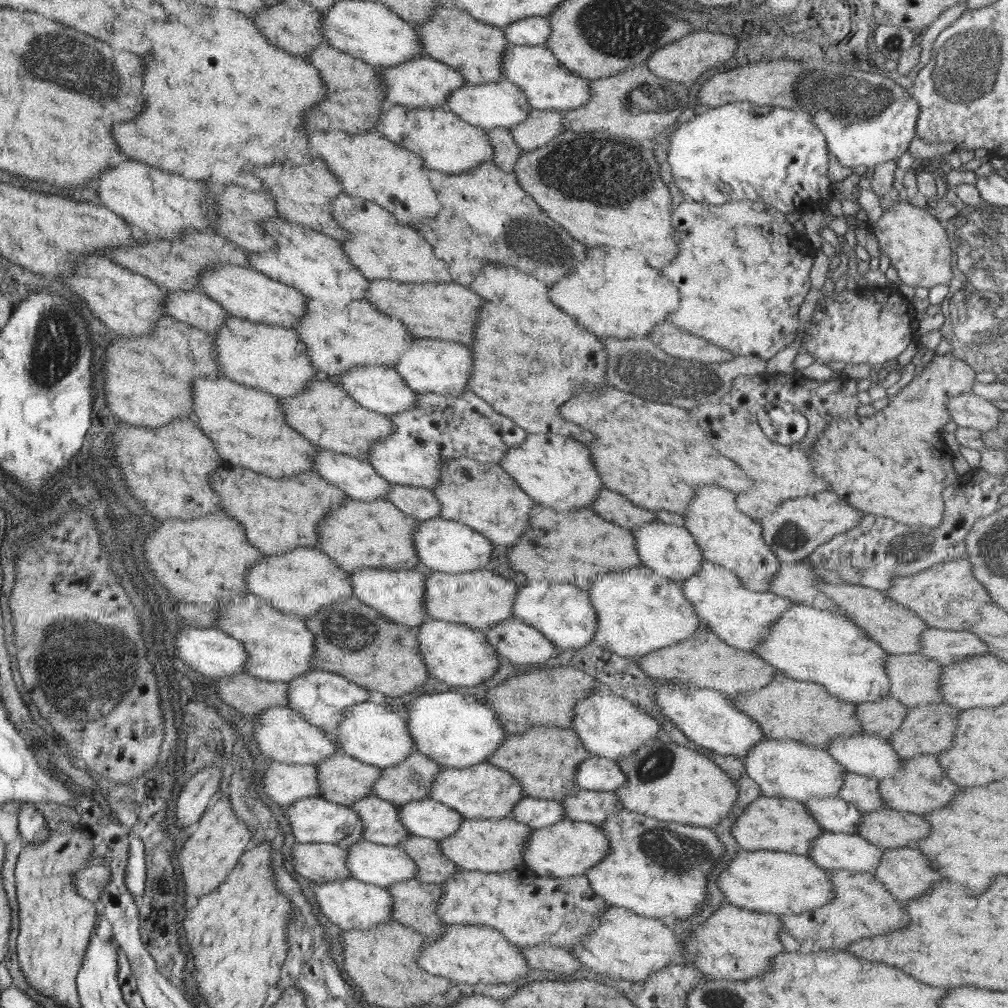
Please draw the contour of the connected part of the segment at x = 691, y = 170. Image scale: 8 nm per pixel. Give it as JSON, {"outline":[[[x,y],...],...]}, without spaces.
{"outline":[[[734,102],[716,109],[702,109],[698,114],[676,127],[668,138],[670,148],[666,153],[671,174],[687,201],[704,201],[721,205],[730,201],[750,199],[772,205],[780,212],[800,212],[802,206],[813,208],[834,198],[832,183],[828,179],[831,154],[824,134],[804,110],[778,106],[756,106],[750,102]]]}

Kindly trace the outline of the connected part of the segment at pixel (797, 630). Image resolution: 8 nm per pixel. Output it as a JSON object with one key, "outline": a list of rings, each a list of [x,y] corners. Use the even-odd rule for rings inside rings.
{"outline":[[[794,603],[771,624],[768,635],[754,653],[786,678],[826,686],[828,694],[836,700],[852,702],[854,706],[858,703],[878,702],[891,689],[889,674],[885,669],[889,653],[858,627],[842,613],[839,615]]]}

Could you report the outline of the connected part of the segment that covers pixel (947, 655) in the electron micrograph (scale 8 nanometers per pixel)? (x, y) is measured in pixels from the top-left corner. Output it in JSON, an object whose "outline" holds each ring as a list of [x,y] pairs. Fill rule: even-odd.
{"outline":[[[926,628],[920,635],[921,650],[918,653],[926,655],[942,665],[954,664],[975,654],[990,652],[989,648],[976,634],[972,632],[954,632],[954,630],[938,630]]]}

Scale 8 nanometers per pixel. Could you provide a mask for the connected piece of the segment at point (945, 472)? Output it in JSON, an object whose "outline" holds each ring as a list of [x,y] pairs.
{"outline":[[[928,355],[920,360],[915,377],[874,418],[839,418],[830,422],[813,446],[811,461],[815,474],[829,484],[830,490],[864,514],[887,515],[896,523],[907,524],[918,531],[929,531],[943,521],[944,489],[960,478],[954,472],[954,452],[942,438],[944,426],[951,421],[947,410],[950,398],[971,392],[977,371],[966,362],[949,355]]]}

